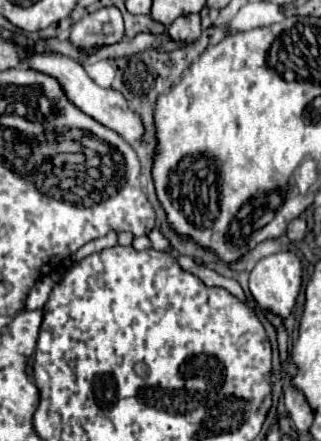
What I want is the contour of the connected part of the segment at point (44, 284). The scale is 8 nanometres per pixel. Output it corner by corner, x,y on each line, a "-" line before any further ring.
43,276
43,278
33,286
25,308
27,308
27,310
39,310
39,308
43,308
45,302
47,302
47,298
49,298
49,294
51,294
51,290
53,290
53,286
55,286
55,282
57,282
57,280
55,280
53,276

